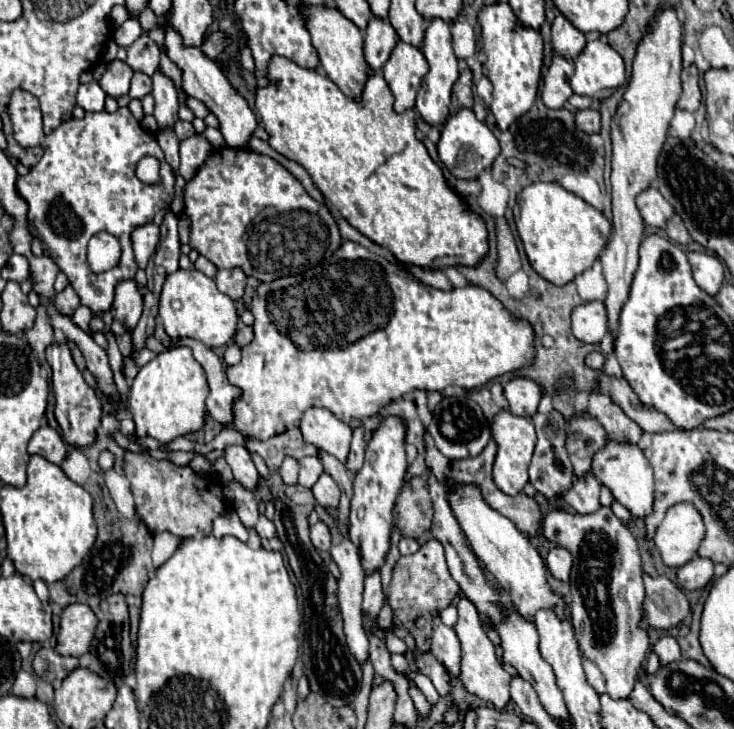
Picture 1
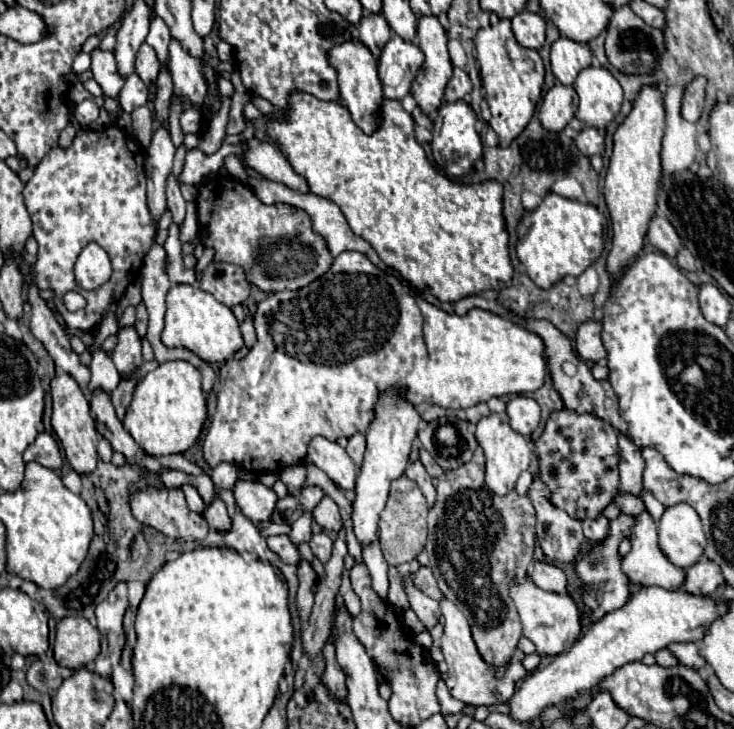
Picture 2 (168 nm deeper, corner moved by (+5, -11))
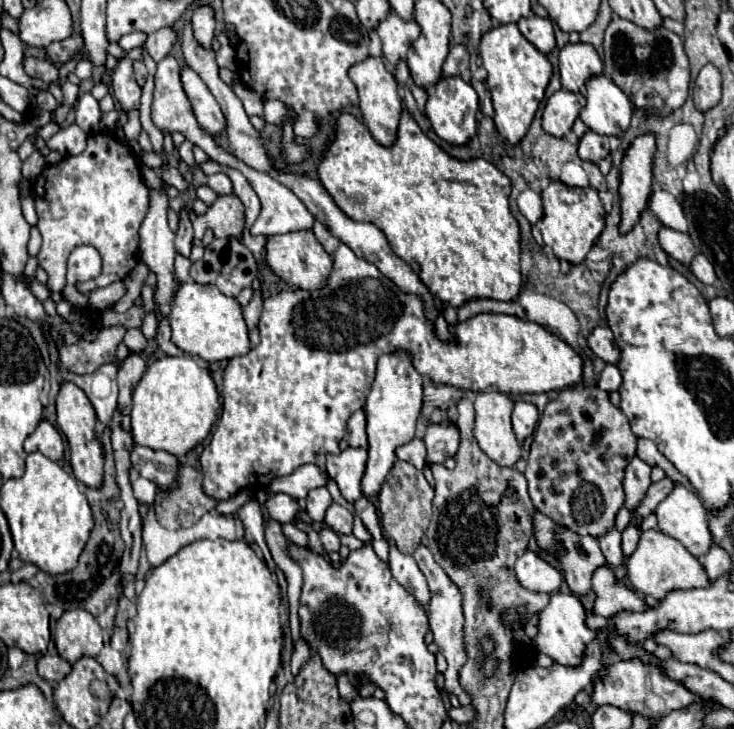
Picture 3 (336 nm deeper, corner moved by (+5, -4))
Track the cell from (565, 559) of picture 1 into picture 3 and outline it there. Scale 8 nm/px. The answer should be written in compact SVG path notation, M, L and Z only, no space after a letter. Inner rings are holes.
M529 550L517 560L515 574L517 580L533 592L557 592L563 582L563 576L557 568Z

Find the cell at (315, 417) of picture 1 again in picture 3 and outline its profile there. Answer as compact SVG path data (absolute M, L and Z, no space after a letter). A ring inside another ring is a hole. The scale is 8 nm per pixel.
M345 448L341 454L327 454L327 474L337 482L341 494L355 502L361 492L361 476L365 472L367 450L365 448Z

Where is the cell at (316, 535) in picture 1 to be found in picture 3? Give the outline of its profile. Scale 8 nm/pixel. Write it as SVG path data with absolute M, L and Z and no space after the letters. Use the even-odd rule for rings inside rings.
M323 528L321 532L319 532L319 538L321 538L321 542L323 542L323 546L325 546L325 550L327 552L333 552L333 550L339 550L339 536L331 530L331 528Z

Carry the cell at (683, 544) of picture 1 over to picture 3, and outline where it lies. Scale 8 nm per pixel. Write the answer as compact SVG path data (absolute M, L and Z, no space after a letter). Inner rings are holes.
M675 486L657 510L659 530L679 540L693 556L703 556L713 540L707 528L707 510L697 492L685 486Z

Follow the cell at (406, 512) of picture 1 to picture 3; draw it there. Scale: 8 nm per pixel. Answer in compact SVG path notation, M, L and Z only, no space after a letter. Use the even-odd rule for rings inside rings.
M397 460L381 488L377 512L379 512L383 534L395 542L399 552L413 554L415 548L421 544L431 516L431 502L433 502L433 488L425 480L423 472L407 462Z

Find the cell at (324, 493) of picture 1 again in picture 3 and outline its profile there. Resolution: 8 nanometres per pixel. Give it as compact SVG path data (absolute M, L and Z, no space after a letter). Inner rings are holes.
M331 504L327 508L327 514L325 514L325 524L331 526L335 532L339 534L351 534L351 528L353 528L353 516L341 506L341 504Z

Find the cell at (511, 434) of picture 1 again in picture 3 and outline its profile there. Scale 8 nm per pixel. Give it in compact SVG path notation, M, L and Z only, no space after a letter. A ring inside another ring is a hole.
M497 390L479 392L475 398L475 438L479 442L479 448L501 468L511 468L521 458L521 444L517 442L511 428L511 410L511 396L501 394Z

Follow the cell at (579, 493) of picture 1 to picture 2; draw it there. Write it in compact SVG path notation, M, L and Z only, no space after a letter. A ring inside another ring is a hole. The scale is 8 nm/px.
M597 517L595 521L591 521L591 519L583 521L583 533L593 543L601 543L603 539L607 539L607 531L609 531L609 519L607 517Z

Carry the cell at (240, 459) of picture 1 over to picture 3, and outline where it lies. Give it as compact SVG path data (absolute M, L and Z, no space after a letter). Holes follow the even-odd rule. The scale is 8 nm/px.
M273 494L271 498L265 500L263 510L267 512L267 516L271 520L277 520L281 524L291 522L297 516L297 512L299 512L297 510L297 502L291 496L287 496L287 494Z

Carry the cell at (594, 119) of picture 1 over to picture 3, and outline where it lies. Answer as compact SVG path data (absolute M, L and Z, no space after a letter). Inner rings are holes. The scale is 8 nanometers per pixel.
M587 130L583 138L579 140L579 156L583 160L599 162L601 158L609 156L609 140L603 134L597 134L593 130Z

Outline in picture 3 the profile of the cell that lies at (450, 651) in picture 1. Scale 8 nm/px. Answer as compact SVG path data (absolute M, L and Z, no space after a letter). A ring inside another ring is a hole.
M389 540L389 564L391 564L391 574L393 578L409 592L413 594L419 604L427 606L431 600L431 592L427 588L427 580L423 572L419 572L419 566L415 564L415 558L409 554L401 554L395 544Z

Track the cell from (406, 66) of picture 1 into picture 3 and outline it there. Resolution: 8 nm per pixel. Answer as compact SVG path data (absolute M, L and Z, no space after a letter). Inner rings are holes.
M391 10L387 18L379 24L377 34L383 42L383 56L389 62L391 70L395 70L397 64L407 58L407 52L411 44L419 38L421 28L415 24L415 20L405 22Z

